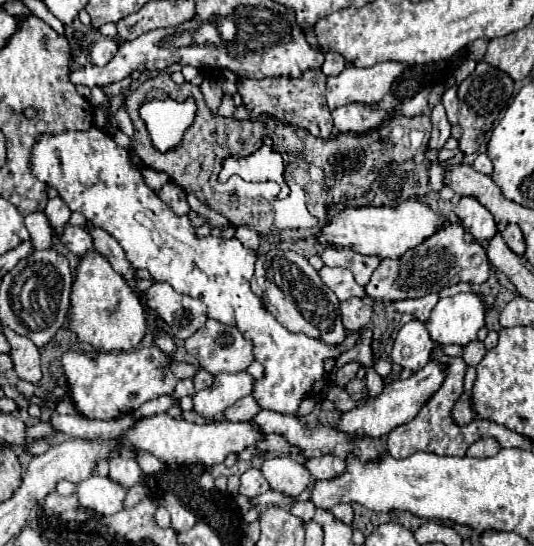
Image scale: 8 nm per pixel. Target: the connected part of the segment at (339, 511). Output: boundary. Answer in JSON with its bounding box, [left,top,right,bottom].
[330,503,352,525]

